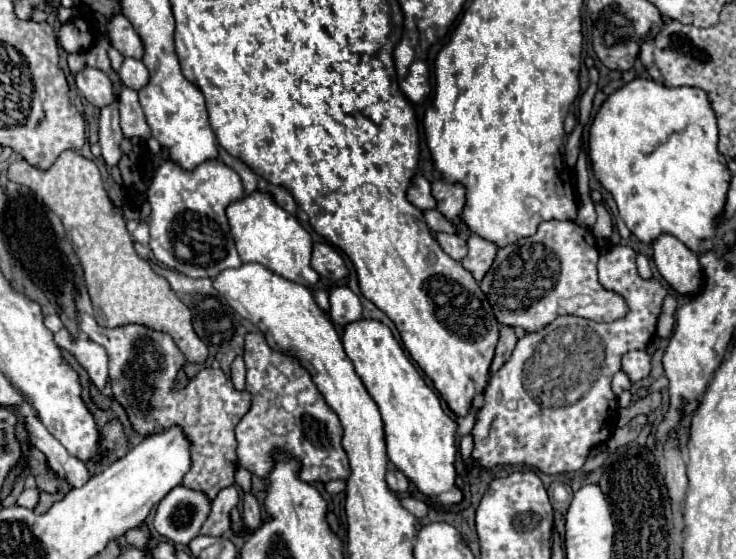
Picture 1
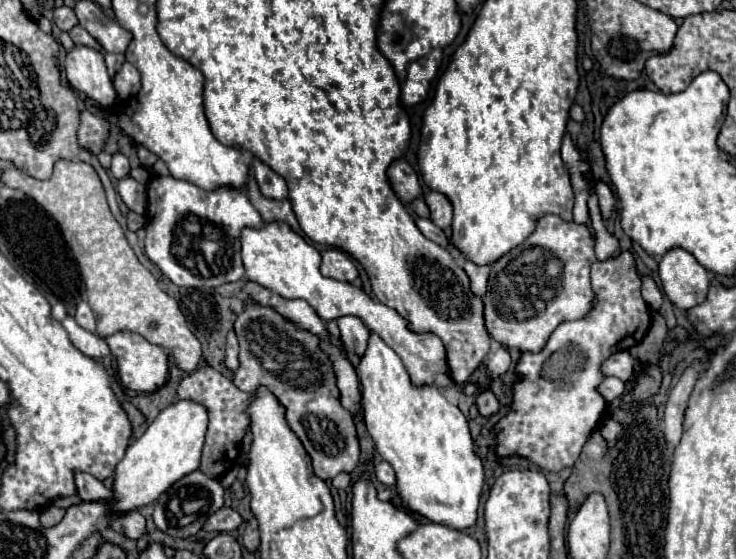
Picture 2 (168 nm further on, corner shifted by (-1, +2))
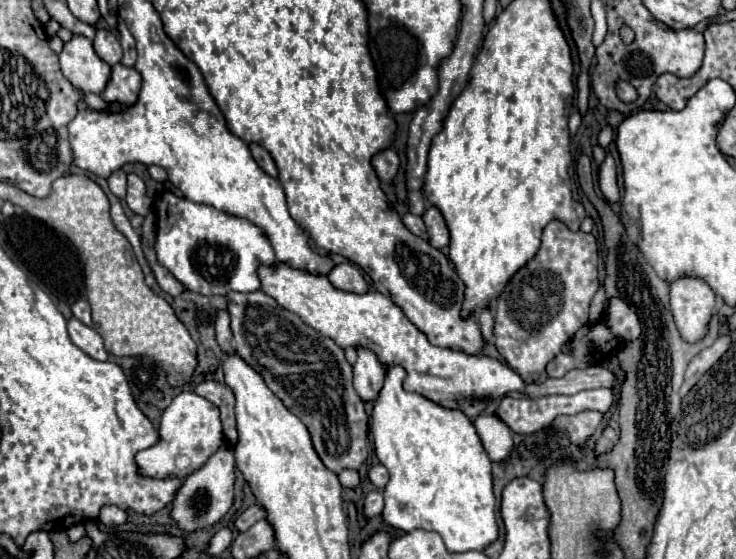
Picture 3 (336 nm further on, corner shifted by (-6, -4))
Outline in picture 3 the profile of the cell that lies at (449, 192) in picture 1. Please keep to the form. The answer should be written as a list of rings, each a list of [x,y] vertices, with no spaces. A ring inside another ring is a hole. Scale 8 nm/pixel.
[[[428,208],[426,214],[422,216],[424,218],[424,224],[426,224],[426,232],[428,232],[428,242],[434,246],[434,248],[444,248],[448,246],[448,240],[450,240],[450,234],[448,234],[448,228],[446,228],[446,222],[440,214],[438,208]]]

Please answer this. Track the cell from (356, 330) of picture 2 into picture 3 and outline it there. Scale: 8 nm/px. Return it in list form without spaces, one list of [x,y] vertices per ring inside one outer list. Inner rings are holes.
[[[358,348],[358,360],[354,364],[354,388],[358,396],[364,402],[374,402],[382,390],[384,384],[384,368],[380,368],[380,362],[372,352],[364,352],[364,348]]]

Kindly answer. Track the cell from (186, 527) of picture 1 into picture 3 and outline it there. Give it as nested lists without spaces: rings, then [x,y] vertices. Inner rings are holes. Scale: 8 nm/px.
[[[222,444],[216,454],[194,474],[184,480],[184,486],[178,490],[176,500],[172,502],[172,518],[186,532],[194,532],[200,528],[210,528],[216,524],[232,506],[232,490],[234,490],[234,452],[230,444]]]

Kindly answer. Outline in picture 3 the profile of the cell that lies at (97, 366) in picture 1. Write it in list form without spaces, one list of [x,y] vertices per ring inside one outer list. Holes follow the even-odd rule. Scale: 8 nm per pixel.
[[[70,318],[68,320],[68,332],[70,332],[72,342],[80,350],[84,350],[88,356],[92,356],[94,360],[108,360],[108,352],[104,350],[102,336],[92,326],[86,326],[80,320]]]

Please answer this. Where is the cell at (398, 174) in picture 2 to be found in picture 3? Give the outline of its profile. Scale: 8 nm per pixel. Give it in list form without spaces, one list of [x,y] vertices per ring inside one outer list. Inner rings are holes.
[[[392,148],[380,150],[378,154],[374,154],[374,156],[372,156],[372,168],[374,168],[376,176],[380,178],[380,182],[392,184],[392,182],[394,182],[396,172],[398,172],[398,166],[400,166],[398,154],[396,154]]]

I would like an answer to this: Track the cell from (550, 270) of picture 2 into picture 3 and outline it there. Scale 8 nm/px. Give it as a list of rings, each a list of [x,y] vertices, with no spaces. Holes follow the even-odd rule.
[[[552,220],[544,228],[536,258],[516,272],[496,300],[494,346],[526,384],[536,382],[546,370],[546,364],[588,322],[590,300],[598,286],[596,238],[592,234],[572,232],[562,222]]]

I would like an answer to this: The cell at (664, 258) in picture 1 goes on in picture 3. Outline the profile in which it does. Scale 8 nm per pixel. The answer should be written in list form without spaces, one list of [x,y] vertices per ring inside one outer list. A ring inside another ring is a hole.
[[[680,278],[670,286],[670,310],[684,342],[700,342],[714,312],[714,292],[698,278]]]

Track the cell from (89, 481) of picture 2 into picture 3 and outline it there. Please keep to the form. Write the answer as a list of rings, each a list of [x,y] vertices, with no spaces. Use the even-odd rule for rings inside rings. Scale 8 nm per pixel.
[[[104,506],[100,510],[100,522],[106,524],[106,526],[120,526],[128,520],[128,514],[122,510],[122,508],[116,508],[116,506]]]

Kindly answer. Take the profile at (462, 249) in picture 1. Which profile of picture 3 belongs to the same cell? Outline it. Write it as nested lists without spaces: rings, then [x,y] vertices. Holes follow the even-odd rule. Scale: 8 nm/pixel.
[[[404,214],[404,216],[402,216],[402,224],[404,224],[412,234],[416,234],[416,236],[420,236],[420,238],[428,238],[426,228],[424,228],[424,220],[422,220],[420,216]]]

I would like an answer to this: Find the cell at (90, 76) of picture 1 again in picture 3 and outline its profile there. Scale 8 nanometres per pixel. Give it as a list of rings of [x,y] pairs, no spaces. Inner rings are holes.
[[[74,34],[60,52],[60,66],[64,76],[82,92],[100,94],[110,78],[110,66],[94,52],[92,40]]]

